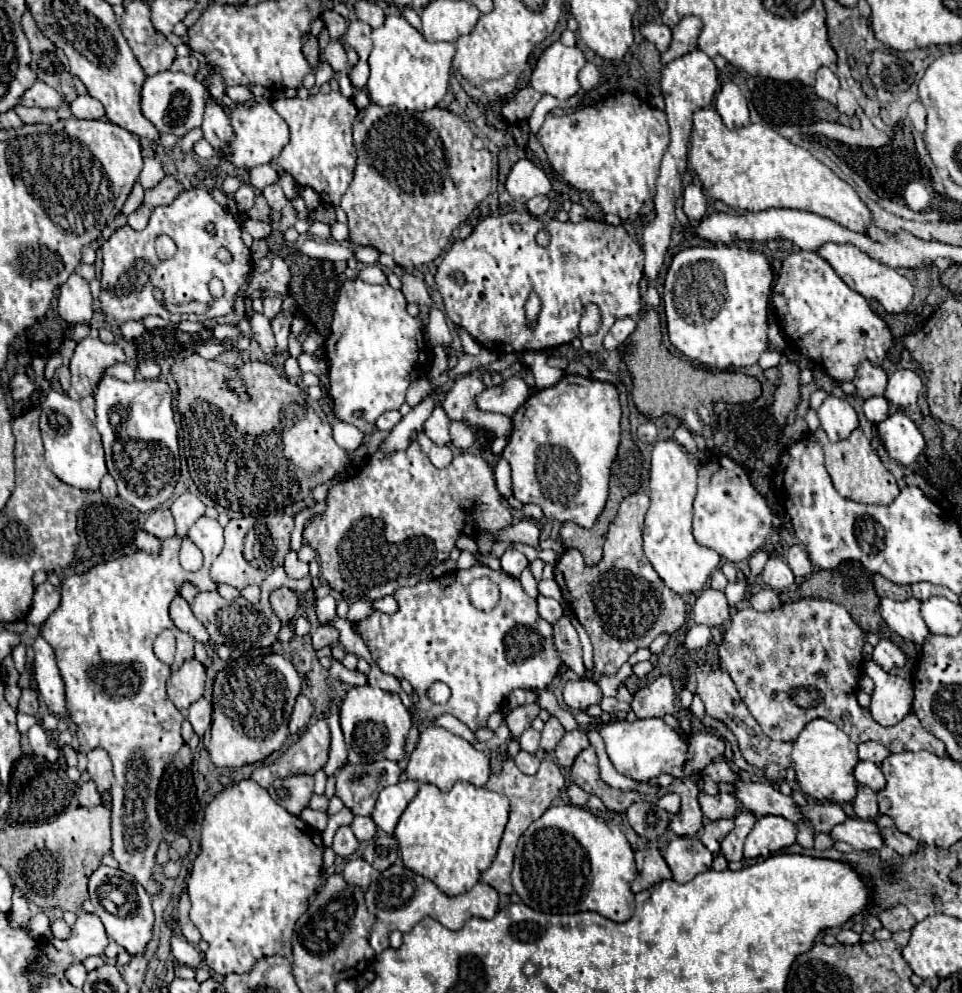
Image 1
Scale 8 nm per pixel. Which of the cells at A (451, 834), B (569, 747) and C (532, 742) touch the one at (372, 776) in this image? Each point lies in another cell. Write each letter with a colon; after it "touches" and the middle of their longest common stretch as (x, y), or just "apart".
A: apart
B: apart
C: apart

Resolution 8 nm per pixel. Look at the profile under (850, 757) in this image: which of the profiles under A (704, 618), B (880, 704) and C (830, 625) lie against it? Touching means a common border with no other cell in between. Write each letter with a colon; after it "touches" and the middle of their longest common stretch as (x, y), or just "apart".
A: apart
B: apart
C: touches (830, 722)

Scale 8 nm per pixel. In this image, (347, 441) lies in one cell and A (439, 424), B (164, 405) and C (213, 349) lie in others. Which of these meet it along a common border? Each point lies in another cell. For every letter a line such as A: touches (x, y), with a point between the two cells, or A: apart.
A: apart
B: apart
C: apart

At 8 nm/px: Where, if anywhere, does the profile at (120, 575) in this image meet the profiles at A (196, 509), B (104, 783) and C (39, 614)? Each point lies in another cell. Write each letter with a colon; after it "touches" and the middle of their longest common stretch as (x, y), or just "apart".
A: touches (192, 525)
B: touches (109, 759)
C: touches (58, 603)

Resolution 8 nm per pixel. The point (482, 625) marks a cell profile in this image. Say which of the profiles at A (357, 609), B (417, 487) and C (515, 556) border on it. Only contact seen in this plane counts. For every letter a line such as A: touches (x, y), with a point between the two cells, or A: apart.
A: touches (365, 618)
B: touches (410, 585)
C: touches (509, 575)

